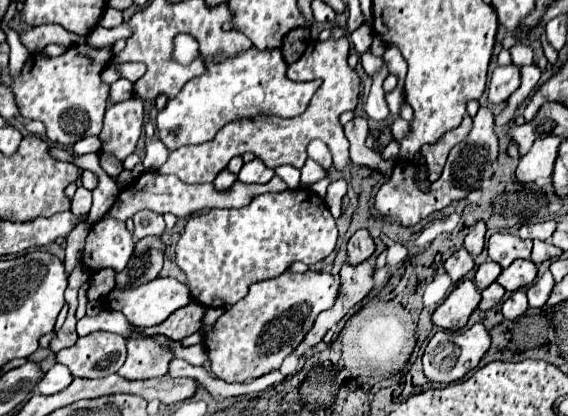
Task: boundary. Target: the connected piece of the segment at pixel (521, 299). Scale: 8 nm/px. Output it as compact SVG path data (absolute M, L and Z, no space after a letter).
M519 289L515 291L503 305L501 305L501 313L505 315L505 319L515 321L517 317L521 317L527 311L529 303L527 303L527 291Z

